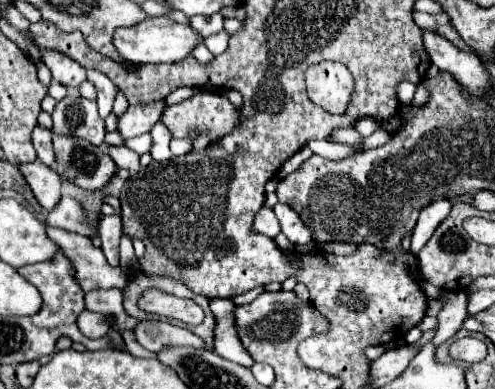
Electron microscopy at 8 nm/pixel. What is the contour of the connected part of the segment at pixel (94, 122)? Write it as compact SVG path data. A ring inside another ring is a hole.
M68 95L56 103L52 119L54 119L54 133L84 137L92 145L102 145L104 141L106 129L94 101Z

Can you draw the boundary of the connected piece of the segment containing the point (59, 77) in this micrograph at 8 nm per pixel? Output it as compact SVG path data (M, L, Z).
M42 51L42 61L52 71L52 79L68 89L76 89L86 81L86 69L58 51Z

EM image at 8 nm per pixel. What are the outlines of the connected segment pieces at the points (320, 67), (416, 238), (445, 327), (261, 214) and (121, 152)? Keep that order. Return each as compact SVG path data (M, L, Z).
M324 61L308 67L308 97L328 113L343 115L349 106L354 79L344 63Z
M438 199L434 203L430 203L428 207L424 207L420 211L420 217L416 221L414 227L410 252L414 257L418 257L418 254L422 247L428 242L428 239L432 237L432 231L446 219L446 215L450 213L452 205L450 201L444 201L444 199Z
M444 291L444 297L446 305L438 313L440 325L432 339L436 345L450 339L462 327L462 319L468 315L468 295L464 291L448 291L448 293Z
M262 207L262 209L258 211L258 215L256 215L256 219L254 219L254 231L276 239L276 235L280 233L280 227L278 227L278 219L276 219L276 215L274 215L272 209Z
M110 146L109 153L114 159L114 163L118 165L118 167L124 167L124 169L128 169L128 171L138 171L140 169L140 155L138 153L134 153L132 149L128 149L128 147L121 146Z

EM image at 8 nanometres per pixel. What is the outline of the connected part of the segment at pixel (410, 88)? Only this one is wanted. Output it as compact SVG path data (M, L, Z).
M400 83L396 89L396 95L400 99L400 103L412 103L412 95L414 95L414 85L412 83Z

